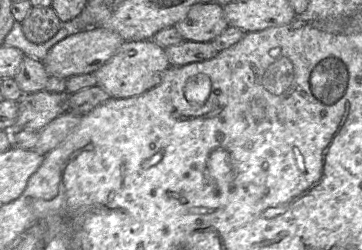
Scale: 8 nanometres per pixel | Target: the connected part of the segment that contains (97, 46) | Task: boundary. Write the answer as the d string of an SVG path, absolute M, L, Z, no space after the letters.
M103 27L87 28L58 42L42 61L49 76L68 79L74 75L97 71L112 58L124 42L117 32Z

